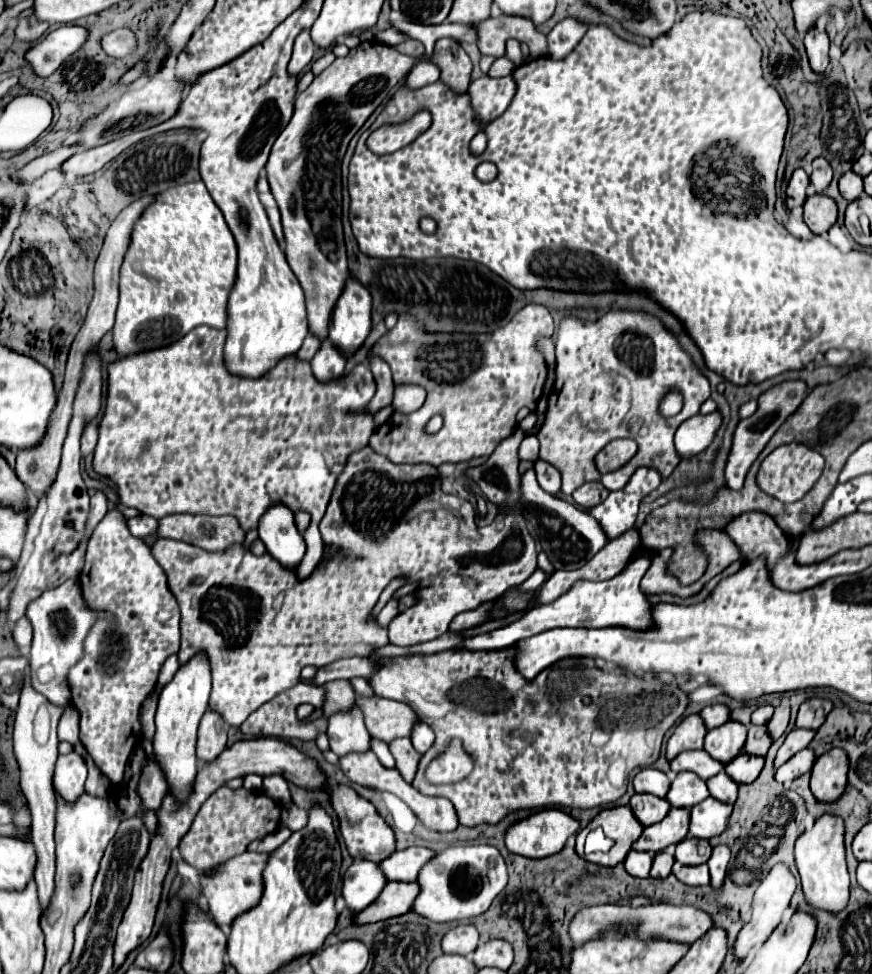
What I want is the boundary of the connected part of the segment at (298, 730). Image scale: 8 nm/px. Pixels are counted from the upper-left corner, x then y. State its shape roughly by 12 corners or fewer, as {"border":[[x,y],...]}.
{"border":[[298,683],[254,711],[250,737],[316,741],[328,721],[301,721],[300,703],[322,711],[324,687]]}

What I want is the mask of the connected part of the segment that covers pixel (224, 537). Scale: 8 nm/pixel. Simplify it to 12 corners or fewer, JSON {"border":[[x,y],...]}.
{"border":[[170,515],[158,539],[176,539],[208,551],[246,537],[236,517]]}

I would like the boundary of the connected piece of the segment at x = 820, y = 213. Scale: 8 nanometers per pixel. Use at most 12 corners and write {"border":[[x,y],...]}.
{"border":[[810,195],[804,221],[814,235],[838,219],[838,205],[826,195]]}

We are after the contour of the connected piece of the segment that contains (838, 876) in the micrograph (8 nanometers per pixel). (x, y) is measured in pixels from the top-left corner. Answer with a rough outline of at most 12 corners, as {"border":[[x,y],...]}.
{"border":[[820,815],[796,839],[806,901],[848,905],[844,819]]}

